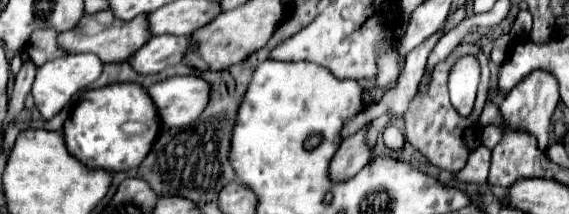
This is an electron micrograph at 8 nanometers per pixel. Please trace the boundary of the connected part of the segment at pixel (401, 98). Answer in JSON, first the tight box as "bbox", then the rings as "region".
{"bbox":[382,31,442,115],"region":[[[438,31],[430,39],[426,39],[422,45],[418,45],[416,49],[412,49],[408,53],[406,65],[402,69],[398,83],[382,97],[382,103],[388,103],[388,109],[392,115],[404,115],[404,111],[408,111],[408,103],[412,101],[412,97],[418,91],[418,81],[424,73],[428,53],[432,51],[432,47],[438,43],[440,37],[442,37],[442,33]]]}

